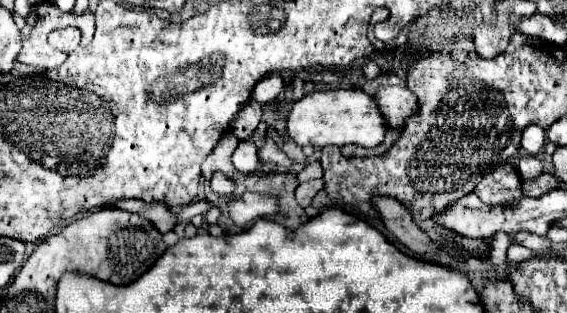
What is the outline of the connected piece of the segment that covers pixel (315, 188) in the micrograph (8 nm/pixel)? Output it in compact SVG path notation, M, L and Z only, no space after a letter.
M323 180L303 182L303 184L299 184L297 190L295 190L295 198L297 198L297 202L299 202L303 208L307 208L307 206L311 206L315 194L317 194L321 188L323 188Z

